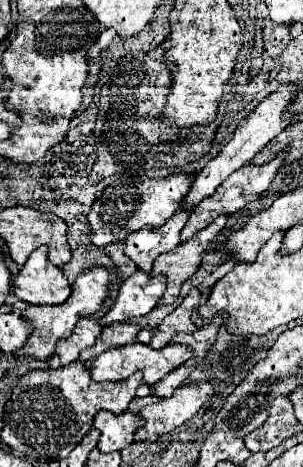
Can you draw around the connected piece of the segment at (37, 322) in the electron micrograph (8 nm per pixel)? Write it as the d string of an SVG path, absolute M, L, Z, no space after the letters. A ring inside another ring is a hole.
M91 267L91 269L81 271L77 275L77 279L75 279L75 283L73 283L71 289L73 291L71 291L69 299L65 303L61 303L61 305L55 305L55 307L37 307L37 305L31 305L31 307L27 307L21 313L23 319L29 319L33 323L33 333L29 335L25 347L21 351L17 351L19 357L21 355L31 355L35 359L47 359L47 357L51 357L55 353L55 349L53 349L55 343L59 339L69 337L71 331L73 331L73 327L77 325L77 321L81 317L95 315L101 309L107 293L109 293L109 269L107 267Z

